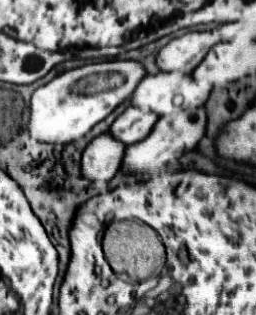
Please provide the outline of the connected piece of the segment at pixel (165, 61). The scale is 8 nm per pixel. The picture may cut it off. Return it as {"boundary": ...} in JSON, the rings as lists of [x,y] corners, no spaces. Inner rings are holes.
{"boundary":[[[185,33],[181,37],[171,39],[159,53],[157,53],[157,65],[161,71],[179,71],[179,73],[191,73],[205,57],[205,53],[215,45],[219,39],[213,33]]]}

